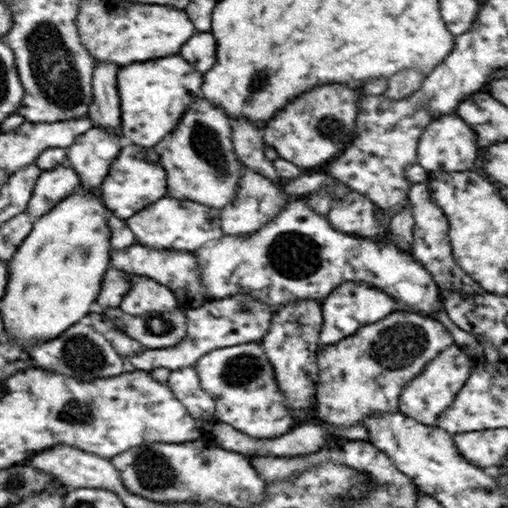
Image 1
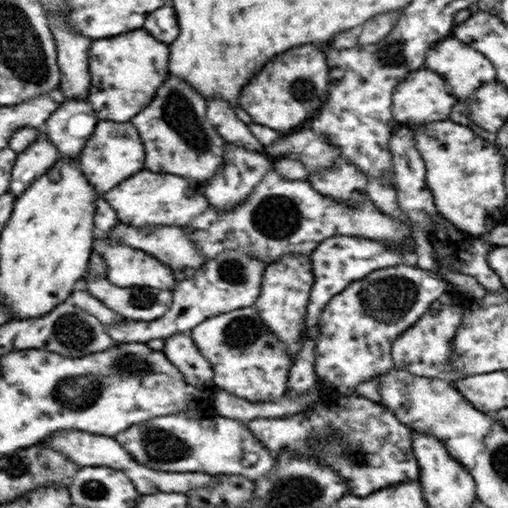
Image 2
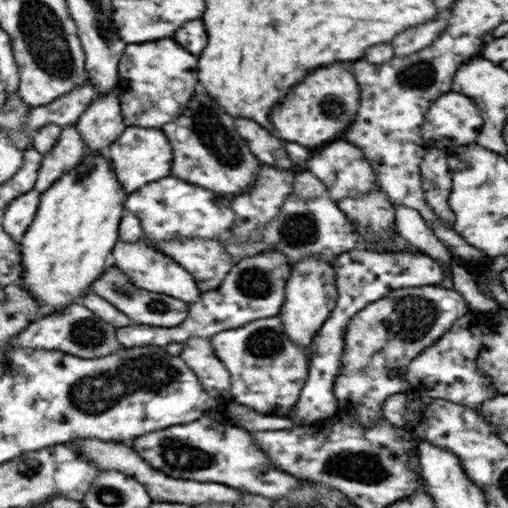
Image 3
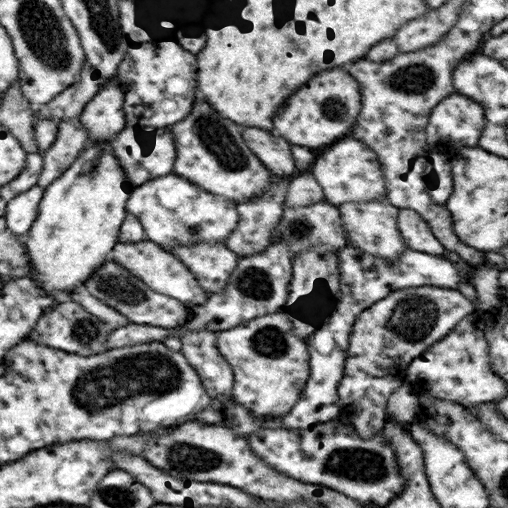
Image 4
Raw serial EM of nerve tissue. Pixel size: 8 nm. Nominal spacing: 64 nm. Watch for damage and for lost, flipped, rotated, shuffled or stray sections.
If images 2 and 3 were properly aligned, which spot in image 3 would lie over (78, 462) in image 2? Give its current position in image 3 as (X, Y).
(89, 466)

